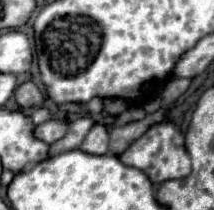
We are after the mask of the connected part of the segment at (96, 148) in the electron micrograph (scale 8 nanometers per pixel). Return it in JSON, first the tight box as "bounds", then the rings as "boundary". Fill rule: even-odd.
{"bounds":[81,124,109,154],"boundary":[[[95,124],[85,142],[81,144],[81,150],[83,152],[89,152],[89,154],[107,154],[109,152],[109,134],[107,134],[107,126],[103,124]]]}

